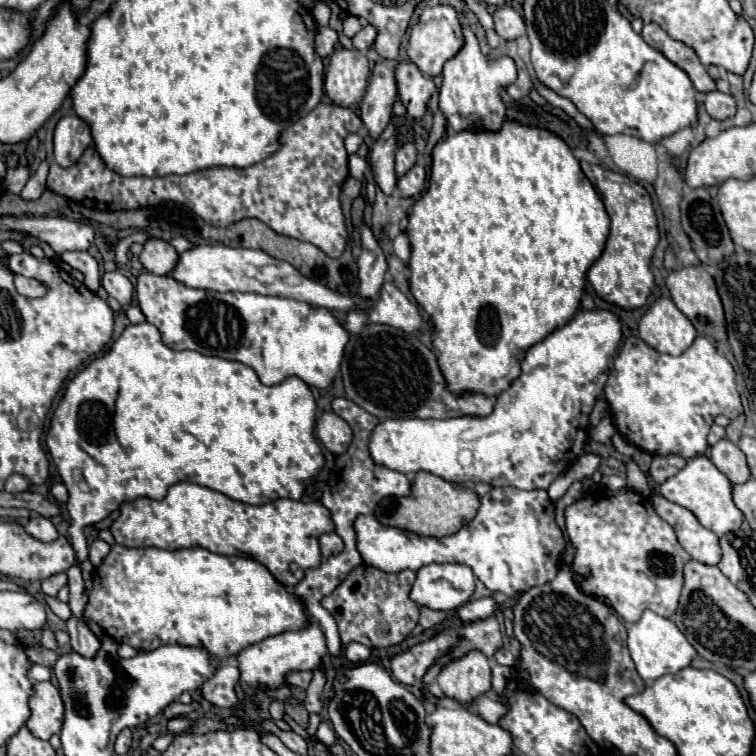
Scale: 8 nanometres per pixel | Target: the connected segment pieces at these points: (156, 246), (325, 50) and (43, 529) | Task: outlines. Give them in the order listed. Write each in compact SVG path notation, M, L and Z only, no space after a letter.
M156 238L148 240L140 254L140 262L144 264L144 268L160 276L170 274L176 268L176 258L178 252L174 250L174 246L166 240L156 240Z
M322 26L316 34L316 52L326 58L334 52L334 44L338 42L338 34L336 30L332 30L330 26Z
M36 516L36 518L30 518L30 522L26 524L26 532L32 534L34 538L42 540L42 542L52 542L58 538L58 530L54 528L54 524L44 518L44 516Z

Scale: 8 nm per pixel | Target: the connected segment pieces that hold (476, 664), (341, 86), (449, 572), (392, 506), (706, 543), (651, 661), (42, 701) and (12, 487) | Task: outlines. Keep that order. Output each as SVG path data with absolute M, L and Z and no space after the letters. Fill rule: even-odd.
M472 650L462 658L450 660L440 670L438 684L444 696L458 702L470 702L472 698L492 688L490 678L492 678L492 672L490 672L488 658L478 650Z
M336 50L326 68L324 88L338 106L356 106L368 86L368 58L358 50Z
M428 564L416 572L410 598L432 610L454 610L474 594L474 574L464 564Z
M418 472L412 482L410 496L384 498L378 504L374 516L386 526L396 526L396 528L402 528L414 534L440 538L440 536L450 536L456 530L460 530L464 524L468 524L474 518L478 506L480 506L480 496L474 490L458 482L456 484L448 482L430 472ZM474 498L476 498L476 508L474 508Z
M660 494L652 496L652 504L654 504L654 510L660 514L660 518L664 518L674 528L678 542L694 560L710 566L720 562L722 550L720 550L718 536L702 528L690 510L666 500Z
M644 610L642 618L636 622L636 624L630 624L628 626L628 650L630 650L630 658L634 660L636 664L636 670L640 674L640 678L644 682L648 680L656 680L664 674L676 674L680 672L682 668L690 666L696 650L690 646L690 642L684 638L684 634L678 630L678 626L664 618L664 616L658 616L656 612L652 610Z
M52 682L34 684L30 710L32 716L28 718L26 726L36 738L50 740L50 736L60 732L64 720L64 702L60 698L60 690Z
M12 474L6 482L6 492L26 492L30 490L30 486L32 484L28 482L28 478L24 478L22 474Z

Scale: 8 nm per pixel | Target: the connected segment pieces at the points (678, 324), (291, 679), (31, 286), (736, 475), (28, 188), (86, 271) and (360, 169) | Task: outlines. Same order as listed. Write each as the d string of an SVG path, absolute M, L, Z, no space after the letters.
M660 298L640 320L640 338L664 354L682 354L696 336L692 322L670 298Z
M288 672L288 674L284 676L284 682L286 682L288 686L302 688L302 690L308 688L310 680L312 680L312 672Z
M16 276L14 278L16 290L28 298L38 298L46 294L46 286L42 282L36 282L34 278L26 278L26 276Z
M722 438L710 448L710 460L732 484L742 484L750 478L750 470L748 470L744 452L728 438Z
M44 160L39 165L36 174L30 176L30 180L26 182L26 186L20 192L22 200L36 200L44 190L46 190L46 179L49 172L49 163Z
M64 252L64 262L78 268L84 274L84 284L92 292L98 292L98 288L100 288L100 268L98 268L98 262L88 252Z
M352 154L352 156L350 156L350 176L354 176L354 178L362 178L366 166L368 166L366 160L360 158L358 154Z

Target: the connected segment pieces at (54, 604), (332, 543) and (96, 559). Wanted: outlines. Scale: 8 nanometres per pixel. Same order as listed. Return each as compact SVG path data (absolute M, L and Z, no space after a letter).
M46 596L46 604L50 606L50 610L58 616L58 618L62 618L62 620L68 620L68 618L72 618L72 612L70 612L70 608L66 606L66 604L62 604L58 598L50 598L50 596Z
M336 532L322 534L320 536L320 550L322 550L322 556L324 558L330 558L334 554L340 554L342 548L344 548L344 542L342 542L342 538Z
M94 540L92 544L90 544L90 550L88 550L88 554L90 554L90 562L98 568L100 566L100 562L104 560L104 556L110 552L110 544L108 542L104 542L104 540Z

